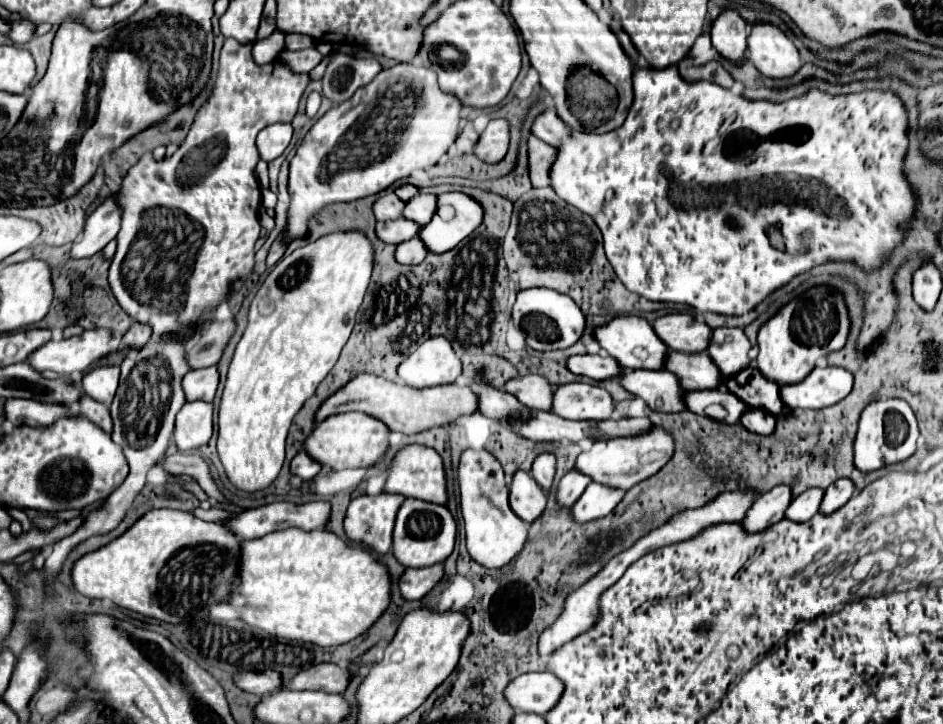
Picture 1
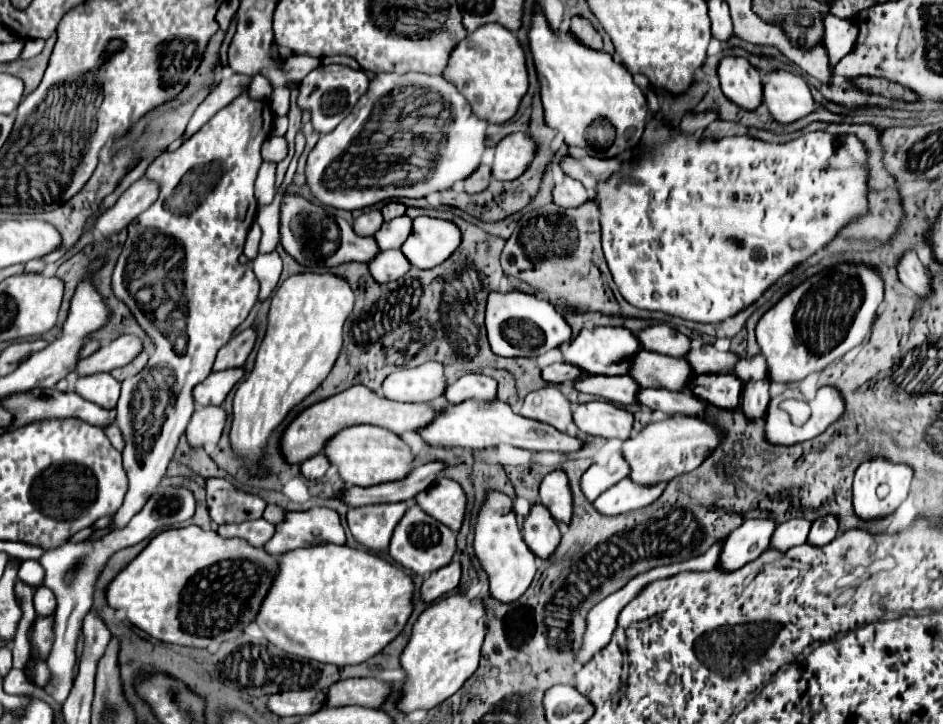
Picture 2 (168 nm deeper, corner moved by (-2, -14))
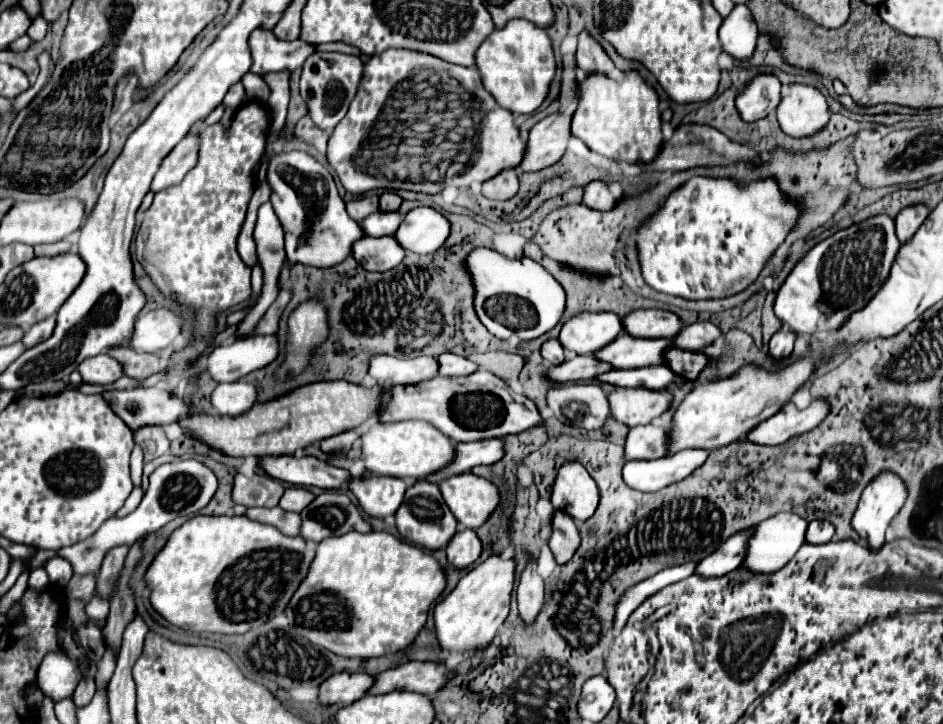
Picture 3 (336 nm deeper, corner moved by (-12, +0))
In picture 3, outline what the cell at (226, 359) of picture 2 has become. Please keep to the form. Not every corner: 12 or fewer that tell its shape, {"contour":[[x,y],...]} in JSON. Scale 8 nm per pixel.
{"contour":[[282,289],[278,299],[260,319],[254,335],[278,331],[280,317],[292,299]]}

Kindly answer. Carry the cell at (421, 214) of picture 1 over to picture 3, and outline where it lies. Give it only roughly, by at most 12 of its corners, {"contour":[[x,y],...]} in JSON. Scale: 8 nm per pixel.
{"contour":[[376,211],[360,227],[370,237],[392,235],[402,217]]}

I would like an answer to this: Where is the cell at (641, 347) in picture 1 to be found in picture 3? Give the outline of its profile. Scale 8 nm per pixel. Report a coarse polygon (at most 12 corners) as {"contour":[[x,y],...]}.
{"contour":[[580,313],[560,343],[592,355],[622,333],[614,313]]}

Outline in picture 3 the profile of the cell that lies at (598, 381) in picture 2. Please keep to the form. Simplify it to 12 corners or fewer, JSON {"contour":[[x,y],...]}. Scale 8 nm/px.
{"contour":[[576,355],[550,367],[550,383],[592,381],[612,369],[592,355]]}

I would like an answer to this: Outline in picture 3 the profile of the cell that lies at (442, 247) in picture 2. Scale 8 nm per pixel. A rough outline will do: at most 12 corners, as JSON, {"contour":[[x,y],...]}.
{"contour":[[432,207],[406,213],[394,239],[420,255],[438,251],[450,223]]}

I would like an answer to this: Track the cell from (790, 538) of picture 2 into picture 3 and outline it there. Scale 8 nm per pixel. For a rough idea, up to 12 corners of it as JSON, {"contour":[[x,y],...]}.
{"contour":[[776,513],[754,525],[742,567],[782,569],[802,547],[808,521]]}

